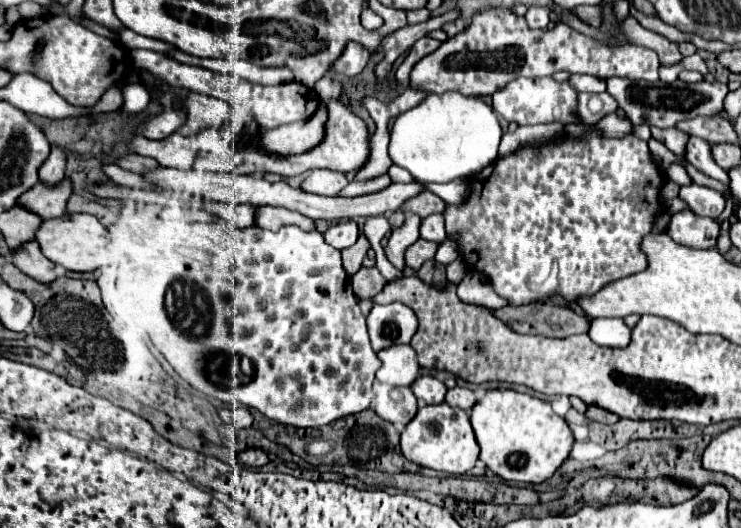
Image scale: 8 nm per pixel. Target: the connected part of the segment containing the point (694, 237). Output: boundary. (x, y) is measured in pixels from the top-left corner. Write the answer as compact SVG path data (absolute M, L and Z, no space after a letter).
M690 209L674 213L666 233L680 245L692 249L712 249L718 239L720 225L708 217L698 217Z

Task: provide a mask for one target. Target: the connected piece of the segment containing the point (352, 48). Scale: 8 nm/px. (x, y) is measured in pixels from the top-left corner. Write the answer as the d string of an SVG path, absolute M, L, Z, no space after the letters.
M348 43L346 49L344 49L344 53L340 55L340 59L334 63L332 71L334 73L344 73L348 77L354 77L354 75L358 75L366 67L370 55L372 53L368 49L364 49L362 45Z

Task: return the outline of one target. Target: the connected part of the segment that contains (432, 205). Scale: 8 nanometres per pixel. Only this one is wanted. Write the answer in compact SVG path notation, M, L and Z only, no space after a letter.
M424 191L416 199L410 199L410 203L404 203L402 205L402 211L404 213L414 213L418 217L428 217L432 213L446 211L446 203L438 195L434 195L430 191Z

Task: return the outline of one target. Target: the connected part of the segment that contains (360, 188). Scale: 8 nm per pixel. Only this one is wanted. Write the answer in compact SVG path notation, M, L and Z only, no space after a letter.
M380 175L376 179L370 181L352 181L348 183L348 187L344 191L340 191L340 197L358 197L358 195L370 195L376 191L382 191L384 187L388 187L392 181L388 175Z

